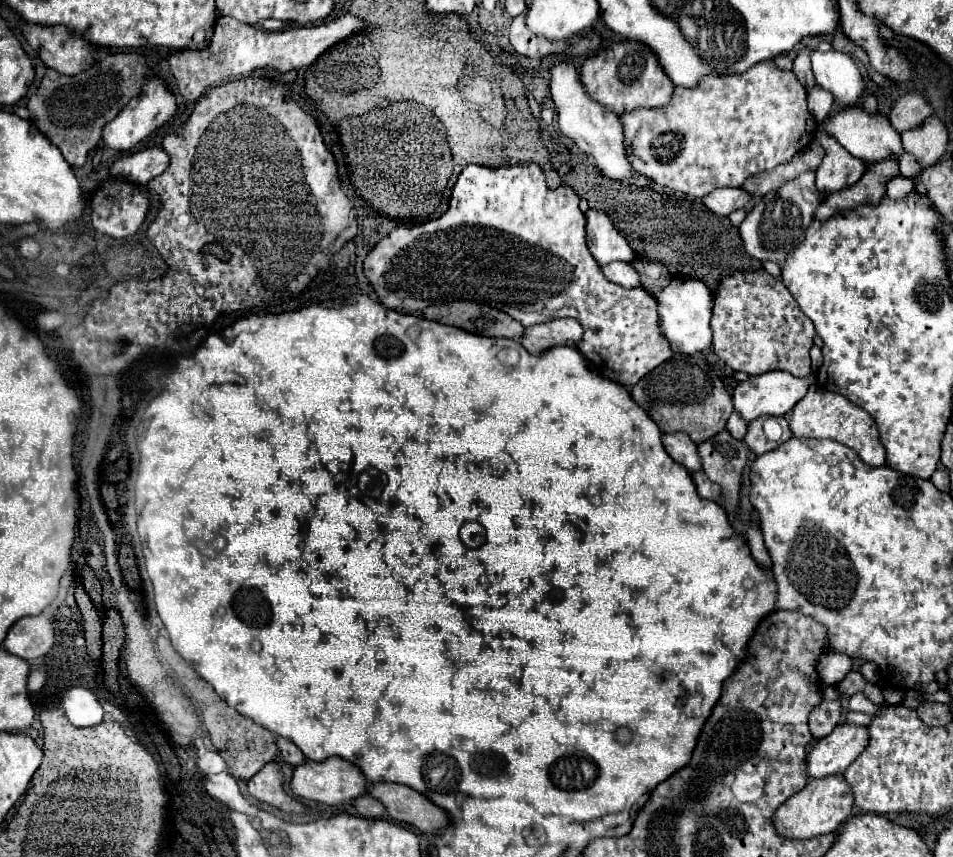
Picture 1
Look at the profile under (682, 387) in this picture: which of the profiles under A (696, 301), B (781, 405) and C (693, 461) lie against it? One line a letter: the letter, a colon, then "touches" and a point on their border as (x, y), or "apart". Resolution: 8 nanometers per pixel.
A: touches (692, 354)
B: touches (732, 401)
C: touches (682, 431)

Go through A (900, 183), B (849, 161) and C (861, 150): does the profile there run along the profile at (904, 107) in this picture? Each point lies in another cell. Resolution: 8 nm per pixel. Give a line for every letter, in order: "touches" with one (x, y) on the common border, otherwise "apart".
A: apart
B: apart
C: touches (891, 125)

